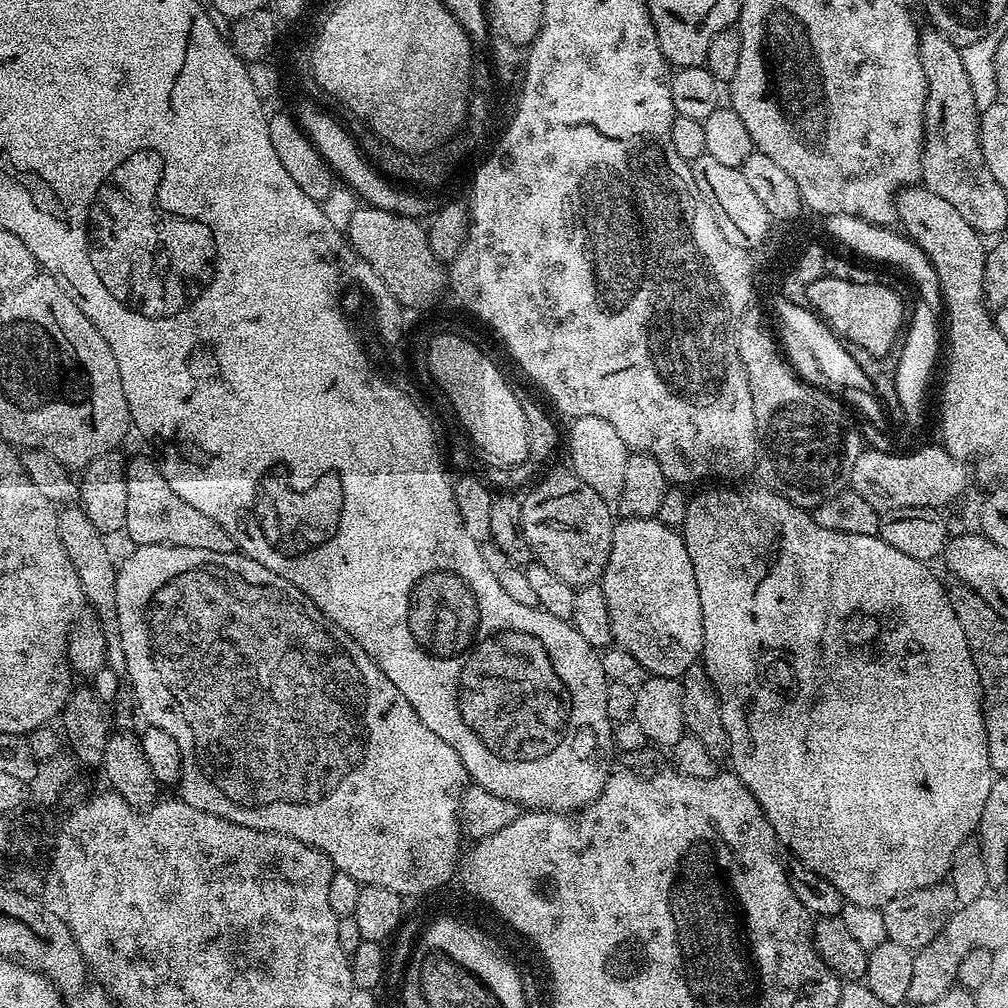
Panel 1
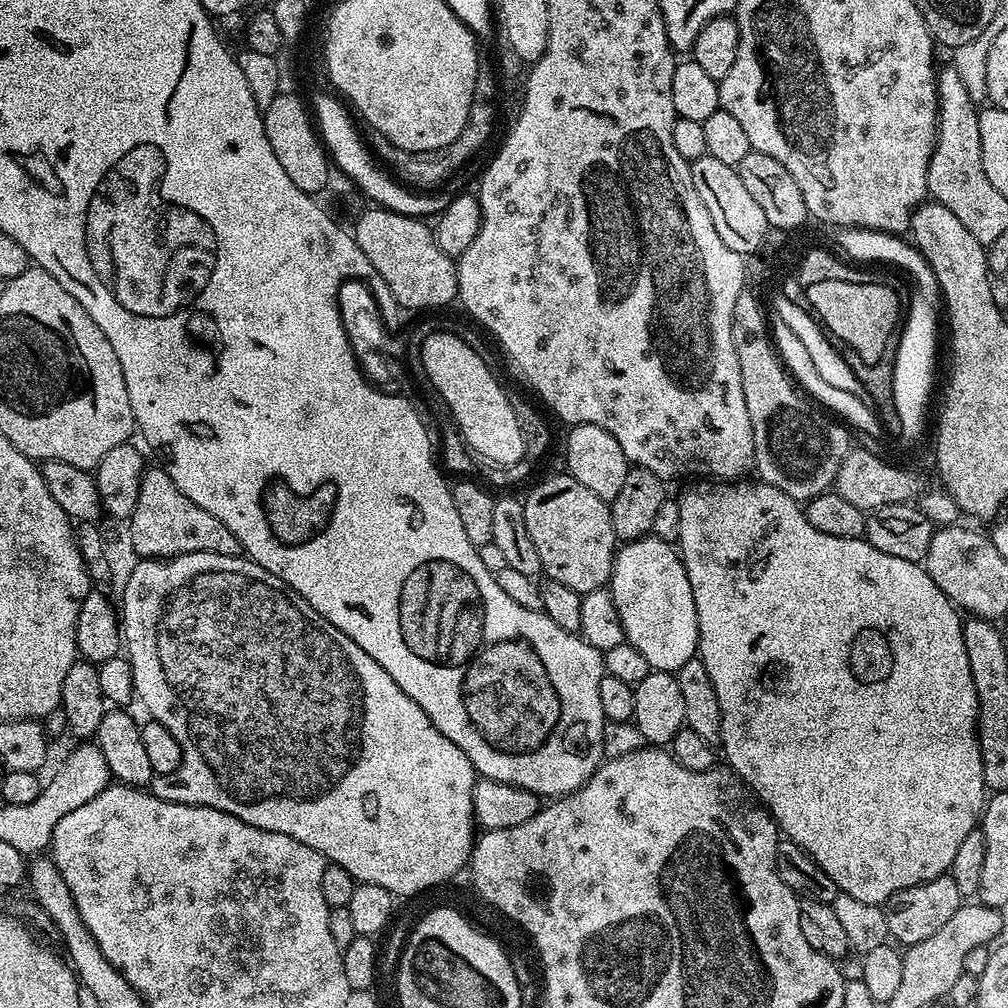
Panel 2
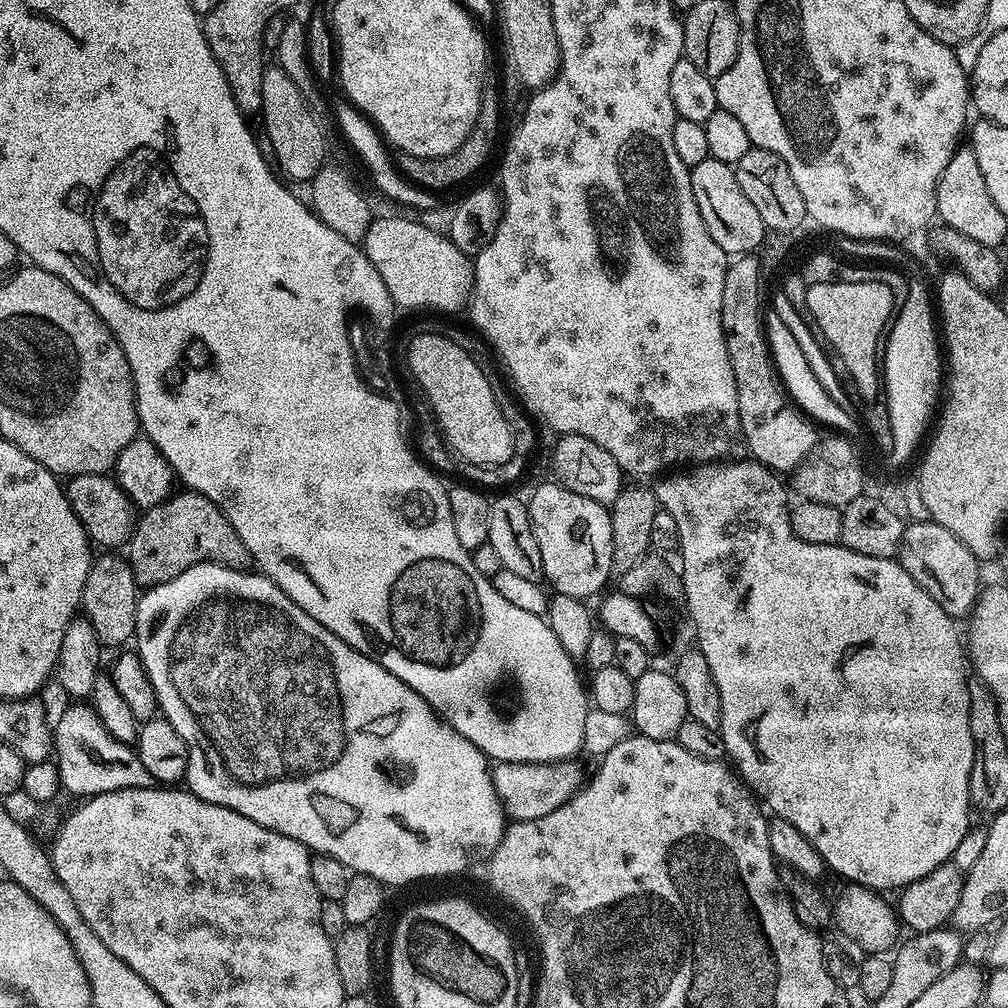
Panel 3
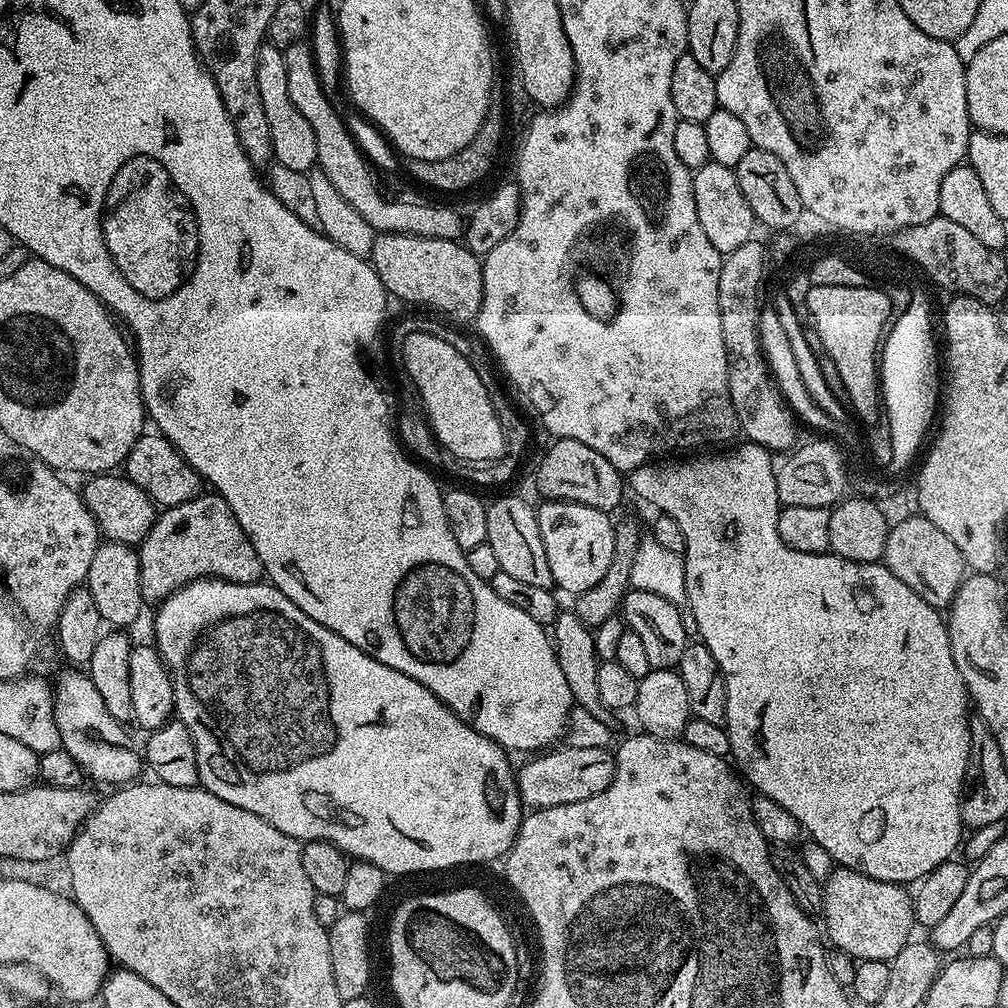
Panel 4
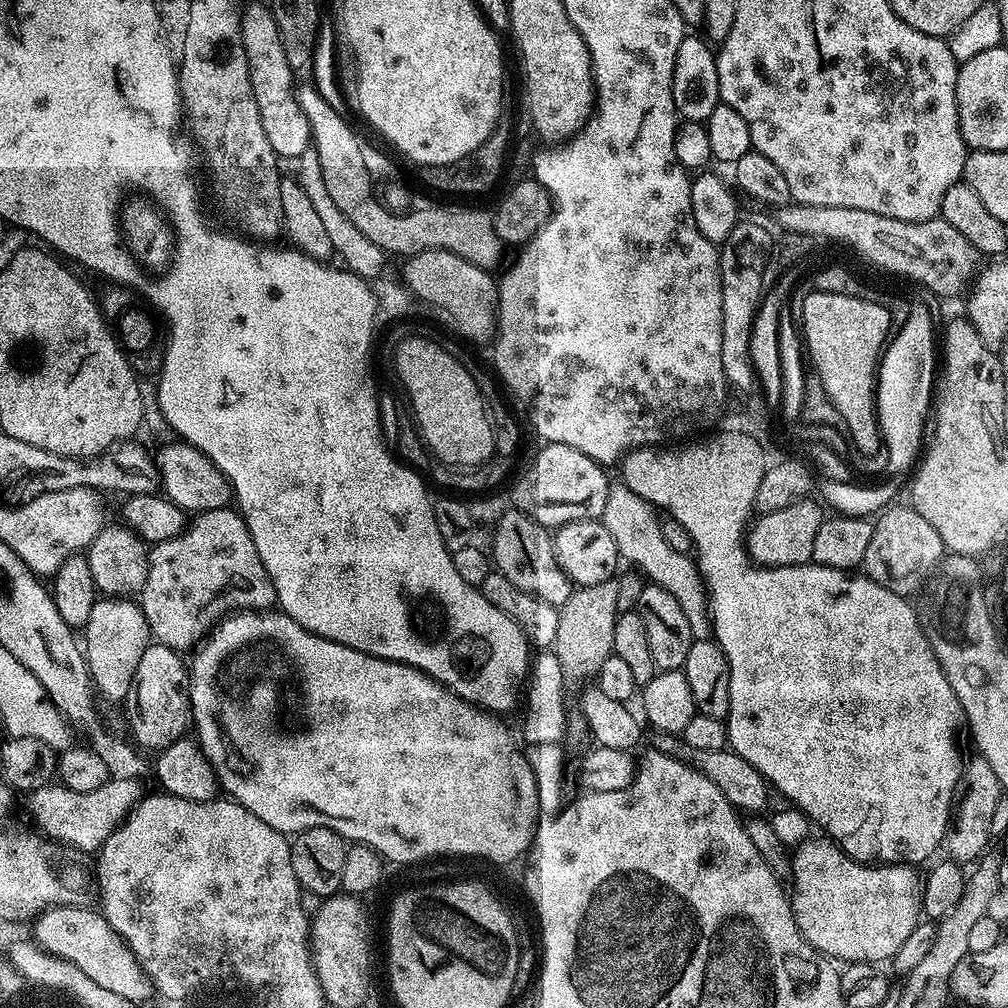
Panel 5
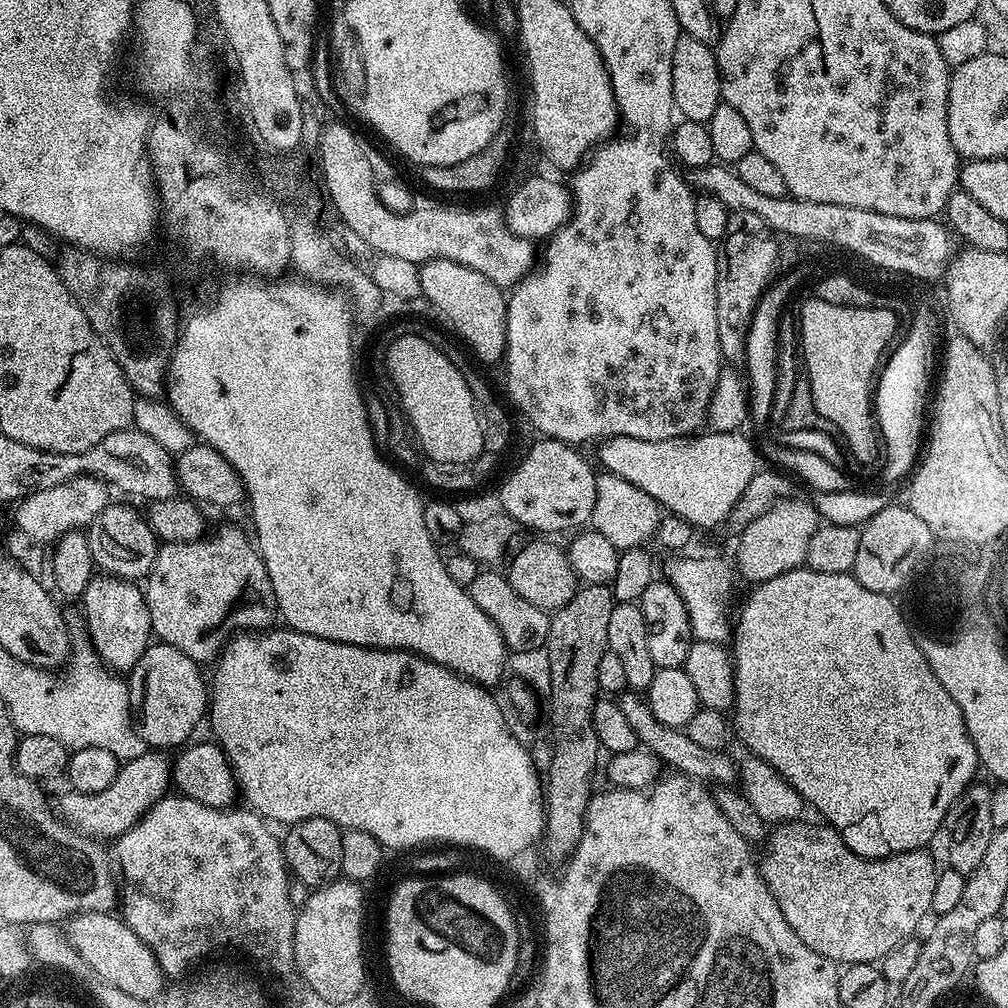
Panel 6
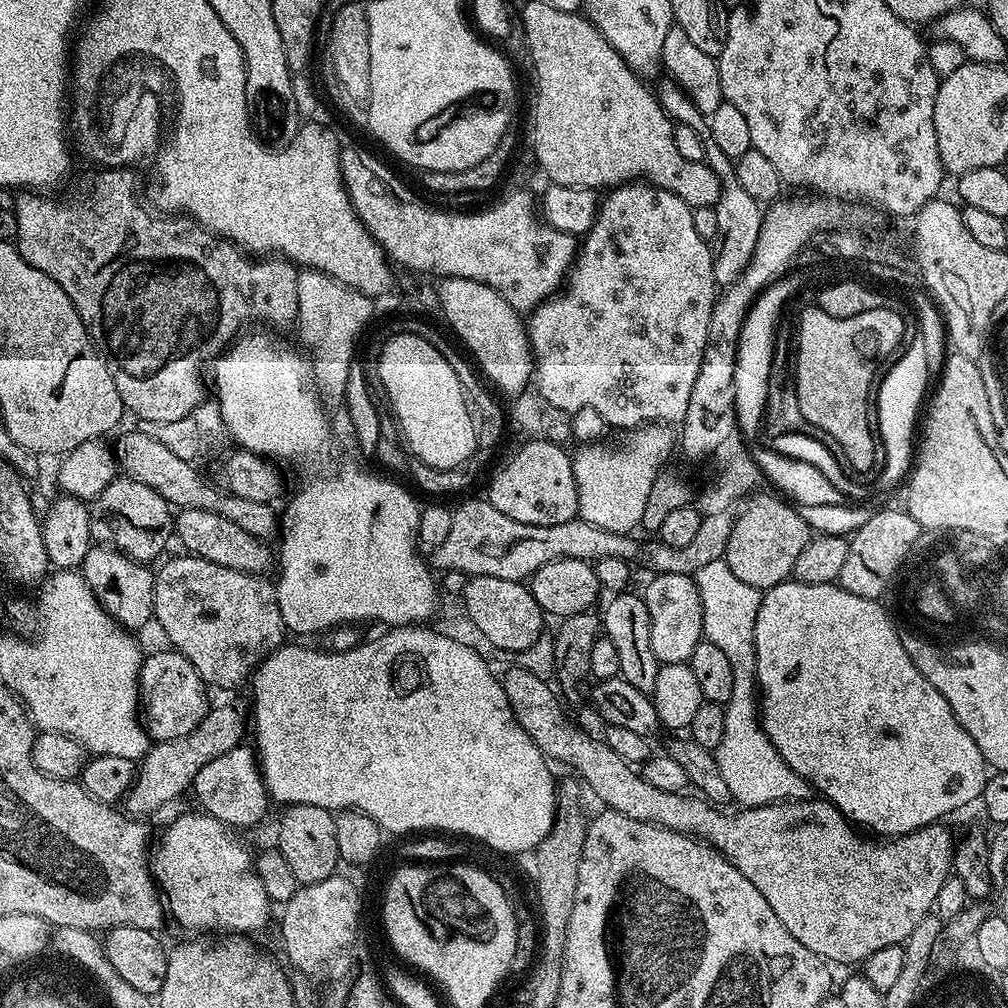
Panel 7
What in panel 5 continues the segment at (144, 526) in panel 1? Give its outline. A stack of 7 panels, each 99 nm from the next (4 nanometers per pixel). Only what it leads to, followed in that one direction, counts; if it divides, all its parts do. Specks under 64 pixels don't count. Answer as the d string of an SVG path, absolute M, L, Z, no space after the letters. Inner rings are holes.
M235 507L202 512L193 515L191 520L189 528L187 525L169 540L151 545L146 582L138 594L151 639L177 650L191 649L192 640L203 637L209 625L231 610L268 610L277 603L274 582L270 574L266 574L266 566L262 566L262 558L258 558L254 538L250 538L250 530Z

